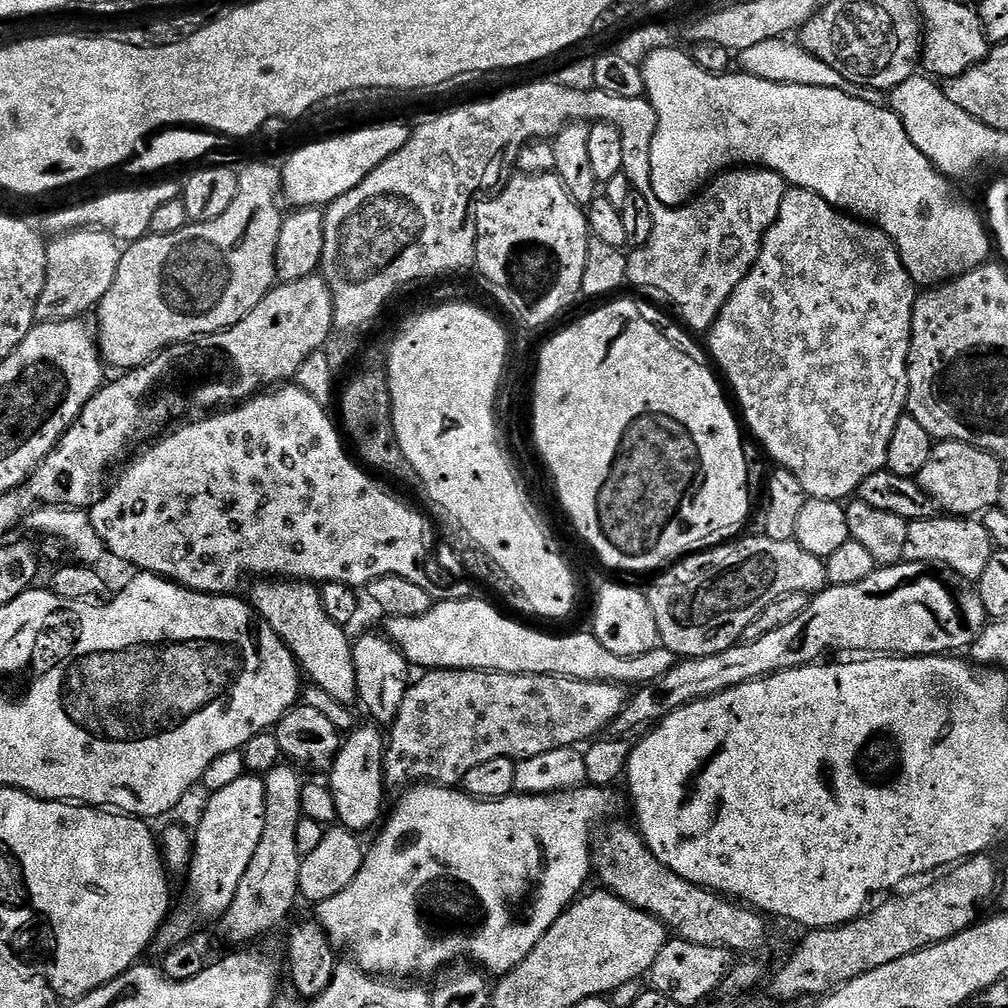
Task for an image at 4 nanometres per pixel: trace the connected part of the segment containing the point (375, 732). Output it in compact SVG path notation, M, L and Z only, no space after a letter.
M357 726L347 733L330 769L330 775L332 775L330 787L334 794L334 806L338 806L337 821L349 832L357 834L364 834L367 828L375 829L381 823L382 813L385 811L384 749L386 740L379 727L371 727Z

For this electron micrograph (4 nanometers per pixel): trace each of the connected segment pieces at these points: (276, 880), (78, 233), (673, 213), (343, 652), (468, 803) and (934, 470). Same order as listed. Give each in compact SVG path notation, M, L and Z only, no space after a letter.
M281 762L263 777L266 790L266 826L262 830L262 838L258 841L258 850L255 851L254 858L239 883L233 904L222 917L225 934L236 940L252 940L255 936L278 927L291 914L292 907L300 896L298 870L302 858L298 854L298 842L294 842L294 834L298 831L298 822L302 819L300 803L305 781L295 771L299 772L295 767Z
M77 228L71 232L61 232L55 238L47 241L48 245L48 261L46 262L46 282L42 286L42 294L38 298L38 306L36 307L37 321L46 320L75 320L83 317L83 312L91 313L93 309L99 305L102 298L106 298L106 290L110 290L110 286L114 286L114 274L118 274L118 266L120 265L120 257L122 255L121 241L112 236L109 232L102 228Z
M740 166L715 177L699 195L681 208L668 208L662 202L649 199L653 233L643 247L637 247L628 256L627 283L652 292L651 299L657 305L669 304L676 308L677 314L689 324L687 327L693 333L707 333L742 278L746 278L746 274L756 265L760 243L778 218L785 195L786 181L777 172L759 166Z
M264 578L252 588L250 603L257 616L264 620L282 638L290 649L303 675L313 685L321 687L338 702L352 706L357 703L358 678L354 670L353 641L345 629L326 614L319 587L315 583L287 578Z
M417 783L409 787L408 792L387 813L382 827L379 829L380 837L365 851L362 870L342 894L334 894L334 898L326 898L326 902L315 905L315 919L321 932L327 936L329 943L337 950L349 948L352 951L351 959L363 972L377 978L420 978L416 976L432 976L443 964L452 964L465 956L473 960L477 969L499 978L507 976L521 964L542 942L542 934L558 922L558 918L573 900L585 891L584 883L588 876L593 875L592 842L594 833L605 822L611 821L616 812L616 796L611 787L597 788L595 786L581 786L566 792L554 792L547 796L530 796L527 794L513 794L501 800L477 800L467 792L456 786L442 784Z
M946 440L933 447L932 456L926 466L922 466L918 483L926 495L936 501L937 509L949 516L972 518L995 505L1002 475L1000 464L990 452L957 440Z

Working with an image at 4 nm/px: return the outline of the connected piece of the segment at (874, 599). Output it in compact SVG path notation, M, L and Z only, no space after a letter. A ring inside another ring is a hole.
M901 562L891 566L877 567L870 578L858 582L854 586L829 586L817 592L809 599L806 610L794 618L794 622L786 622L786 626L778 626L778 630L770 630L770 634L762 634L757 640L744 640L730 646L730 650L722 650L718 654L703 656L700 660L684 658L677 662L660 680L653 684L643 685L636 697L629 699L624 708L612 719L610 732L616 738L628 738L657 722L665 720L671 712L682 706L692 704L696 700L704 700L708 696L717 696L719 692L730 690L734 686L742 686L751 680L761 680L764 676L773 676L775 672L785 672L787 668L800 668L804 664L817 663L827 652L852 652L848 654L895 654L898 656L938 656L941 654L959 653L959 648L971 649L976 637L980 635L985 624L989 623L988 611L982 606L979 591L963 576L956 572L941 570L930 564Z

